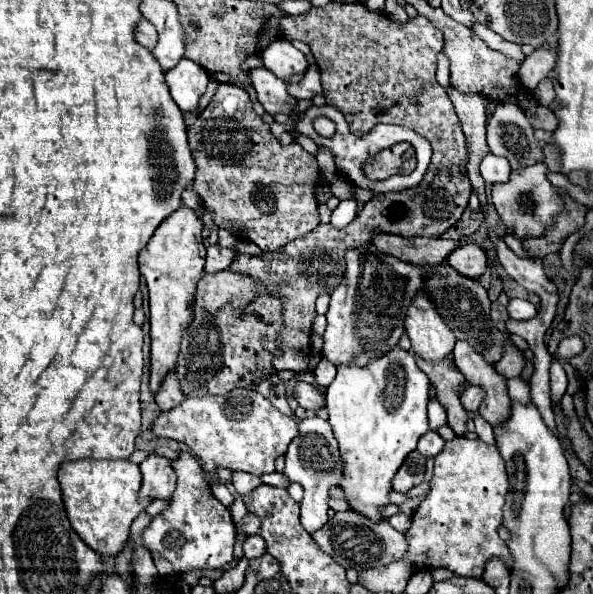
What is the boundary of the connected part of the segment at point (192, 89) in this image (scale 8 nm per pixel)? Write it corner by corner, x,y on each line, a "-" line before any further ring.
182,59
166,73
166,83
176,105
182,109
182,113
188,113
198,107
198,101
208,85
208,73
198,63

